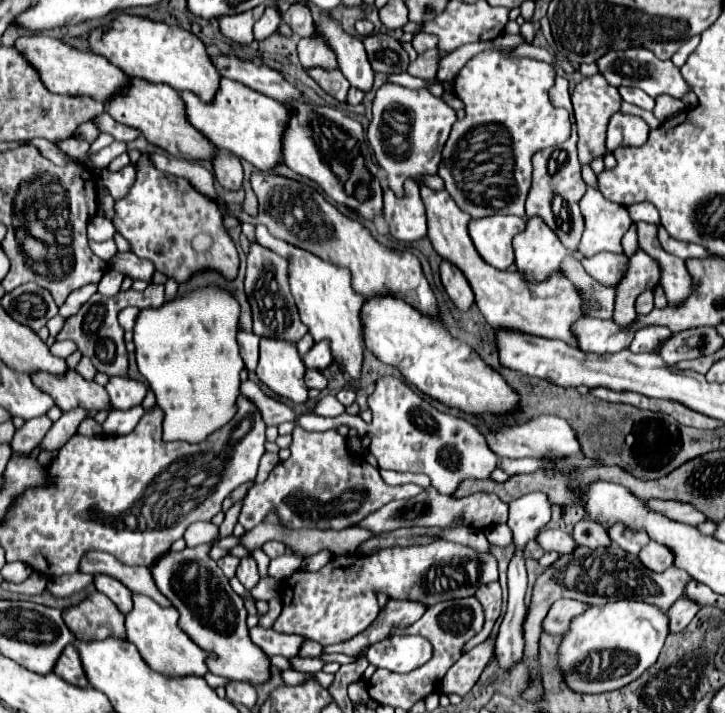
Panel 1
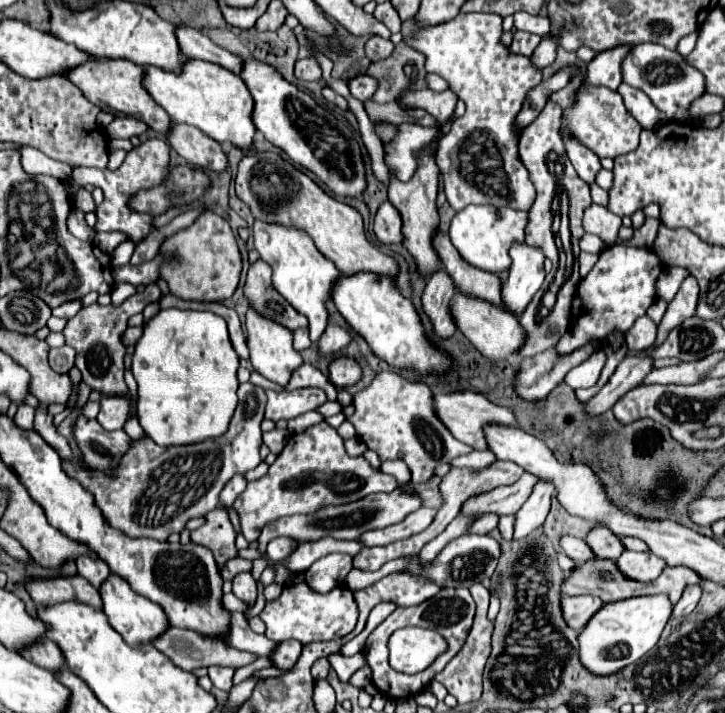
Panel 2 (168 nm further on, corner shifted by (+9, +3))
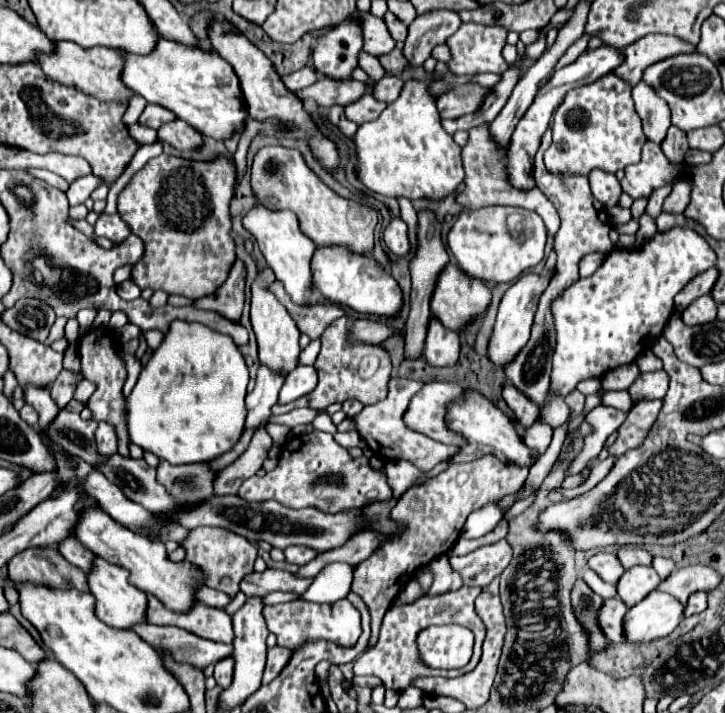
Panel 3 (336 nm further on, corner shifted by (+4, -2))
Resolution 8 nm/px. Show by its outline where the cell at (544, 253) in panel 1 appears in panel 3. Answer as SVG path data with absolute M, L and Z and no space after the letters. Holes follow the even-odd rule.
M525 274L521 276L503 296L501 304L499 304L499 314L497 314L497 322L493 328L493 334L489 338L489 346L487 346L487 356L489 360L499 366L505 368L509 362L513 362L513 358L523 350L523 346L529 340L529 330L533 324L533 316L535 316L535 308L539 302L539 296L545 292L549 284L547 276L539 276L539 274Z

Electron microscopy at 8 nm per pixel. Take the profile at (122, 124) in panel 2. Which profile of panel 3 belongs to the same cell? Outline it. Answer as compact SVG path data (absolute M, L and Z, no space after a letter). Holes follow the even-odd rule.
M147 104L147 108L145 108L145 112L141 114L139 122L157 130L161 124L171 122L171 120L175 120L175 118L177 118L177 116L175 116L171 110L163 108L163 106L159 106L159 104Z

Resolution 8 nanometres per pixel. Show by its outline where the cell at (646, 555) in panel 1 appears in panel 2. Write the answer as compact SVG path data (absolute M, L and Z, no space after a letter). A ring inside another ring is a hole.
M624 551L616 563L618 563L620 571L626 573L626 577L638 579L638 581L652 581L666 567L666 563L662 559L658 559L656 555L652 555L648 551L644 551L644 553Z

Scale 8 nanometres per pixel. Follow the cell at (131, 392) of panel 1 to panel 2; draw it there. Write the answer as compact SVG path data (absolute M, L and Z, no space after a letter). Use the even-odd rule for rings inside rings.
M104 395L100 399L100 413L98 413L98 423L106 431L122 429L124 421L130 413L130 401L126 395Z

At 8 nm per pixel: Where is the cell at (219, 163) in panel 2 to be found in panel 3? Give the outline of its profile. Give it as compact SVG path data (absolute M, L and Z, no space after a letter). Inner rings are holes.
M179 118L163 124L163 128L159 128L157 134L159 134L161 142L169 142L171 146L175 146L179 150L193 150L193 148L201 146L201 134Z

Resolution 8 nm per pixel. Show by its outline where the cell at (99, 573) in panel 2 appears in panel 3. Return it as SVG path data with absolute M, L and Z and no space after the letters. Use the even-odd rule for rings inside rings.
M71 536L67 540L61 540L59 542L59 552L63 554L65 560L69 560L73 566L81 568L83 572L89 572L91 570L93 554L75 536Z

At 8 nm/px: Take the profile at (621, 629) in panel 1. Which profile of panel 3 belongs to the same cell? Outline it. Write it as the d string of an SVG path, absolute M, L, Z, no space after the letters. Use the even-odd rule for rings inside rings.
M661 590L649 592L625 616L625 636L629 644L643 644L667 636L683 618L683 604Z

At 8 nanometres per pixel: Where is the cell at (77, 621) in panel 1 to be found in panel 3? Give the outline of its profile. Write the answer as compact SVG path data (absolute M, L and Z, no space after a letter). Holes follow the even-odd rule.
M29 548L21 554L15 554L7 562L9 578L15 582L33 582L53 588L77 588L87 590L85 572L69 564L57 550L51 548Z

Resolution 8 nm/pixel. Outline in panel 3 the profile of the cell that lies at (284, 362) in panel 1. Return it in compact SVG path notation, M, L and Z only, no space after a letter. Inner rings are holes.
M255 280L251 286L251 324L253 324L253 332L257 336L261 364L267 364L269 368L275 368L281 372L289 372L291 368L297 366L297 358L301 352L299 330L297 330L293 318L289 316L289 312L281 306L281 302L275 298L275 294L267 286L263 286L261 280Z

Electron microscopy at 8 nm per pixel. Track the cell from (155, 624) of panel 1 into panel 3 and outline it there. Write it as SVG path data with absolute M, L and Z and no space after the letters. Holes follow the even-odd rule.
M99 556L93 558L93 566L87 572L89 590L95 596L95 614L99 620L103 620L105 624L111 624L115 628L131 628L131 624L145 622L143 612L147 612L147 596L145 596L145 592L141 592L139 588L129 584L127 574L129 572L125 568L121 568L117 564L109 564L109 562L101 560Z

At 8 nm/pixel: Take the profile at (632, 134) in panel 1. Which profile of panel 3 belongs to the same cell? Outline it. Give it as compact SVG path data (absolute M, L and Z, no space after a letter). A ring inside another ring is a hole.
M615 72L599 80L573 88L553 114L553 144L545 152L545 166L555 176L589 176L593 168L619 172L641 160L641 148L647 138L641 130L641 118L633 110L631 84Z

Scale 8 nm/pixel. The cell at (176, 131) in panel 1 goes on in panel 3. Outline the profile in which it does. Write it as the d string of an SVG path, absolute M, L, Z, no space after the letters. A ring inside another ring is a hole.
M69 40L55 42L55 48L51 54L43 54L37 58L41 70L55 82L81 88L83 92L99 98L99 100L129 100L133 92L129 88L123 88L123 82L119 80L119 72L123 70L123 56L107 46L95 46L95 48L83 48Z

